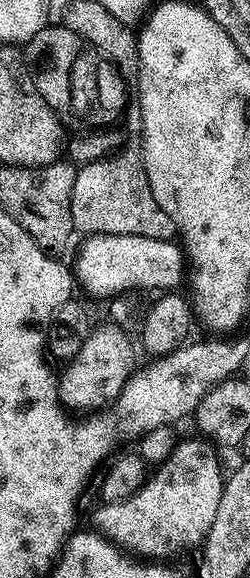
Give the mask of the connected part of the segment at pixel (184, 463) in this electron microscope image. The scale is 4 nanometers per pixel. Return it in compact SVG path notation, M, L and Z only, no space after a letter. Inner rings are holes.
M186 440L179 441L178 445L174 447L172 456L168 456L168 460L164 460L157 467L158 470L147 477L146 483L141 486L139 490L132 496L128 496L124 500L119 502L102 502L98 504L98 507L94 510L94 515L91 516L90 522L95 531L101 533L103 538L109 538L119 550L123 552L131 552L130 550L135 550L135 555L141 556L146 560L168 560L164 558L170 558L173 554L178 553L180 550L186 549L188 546L196 546L196 548L201 547L206 541L206 534L209 532L210 527L212 526L212 520L215 519L216 508L219 507L221 492L224 485L224 473L218 467L218 458L214 453L216 453L215 447L211 445L209 441L206 440L197 440L198 442L186 442Z

